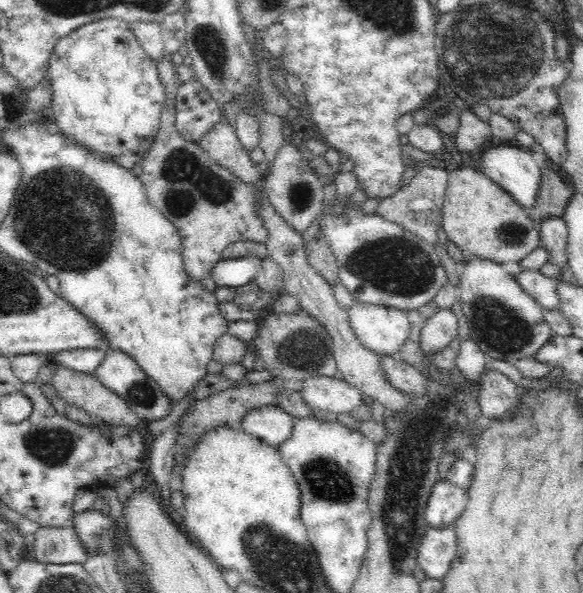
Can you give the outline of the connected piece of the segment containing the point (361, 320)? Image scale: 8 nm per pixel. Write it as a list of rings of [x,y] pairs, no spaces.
[[[353,303],[346,312],[359,342],[376,355],[398,355],[409,340],[409,320],[405,311]]]

